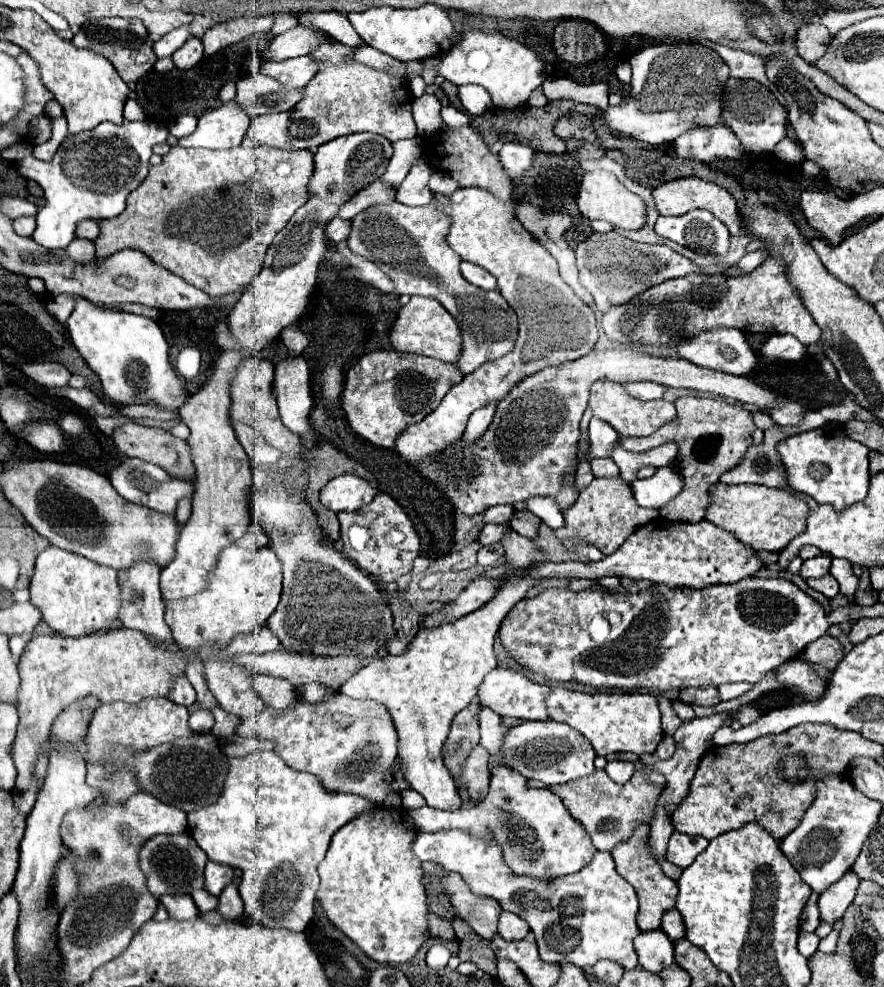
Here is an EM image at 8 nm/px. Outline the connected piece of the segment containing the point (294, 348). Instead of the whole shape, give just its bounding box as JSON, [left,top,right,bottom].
[282,326,310,356]

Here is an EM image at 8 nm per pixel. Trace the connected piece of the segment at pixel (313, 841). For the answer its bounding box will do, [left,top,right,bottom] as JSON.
[188,752,372,932]

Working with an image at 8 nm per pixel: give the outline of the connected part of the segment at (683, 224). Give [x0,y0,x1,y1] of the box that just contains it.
[656,210,730,256]

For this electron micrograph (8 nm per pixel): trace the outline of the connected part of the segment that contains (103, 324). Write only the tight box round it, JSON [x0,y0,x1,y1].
[68,298,190,412]

